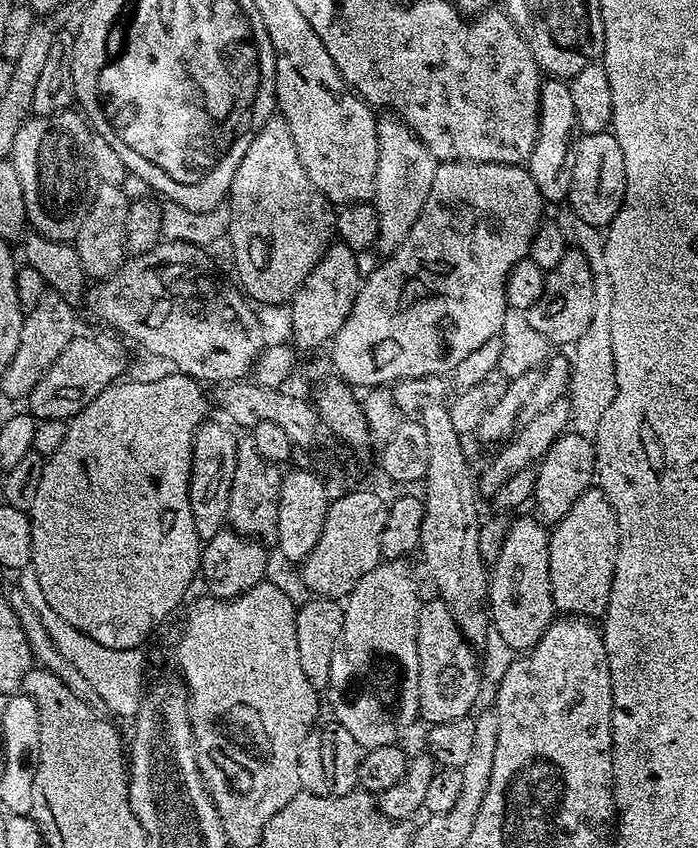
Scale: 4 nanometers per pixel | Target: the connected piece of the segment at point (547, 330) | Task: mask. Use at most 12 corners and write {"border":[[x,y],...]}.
{"border":[[576,249],[545,275],[527,327],[574,346],[594,315],[593,267]]}

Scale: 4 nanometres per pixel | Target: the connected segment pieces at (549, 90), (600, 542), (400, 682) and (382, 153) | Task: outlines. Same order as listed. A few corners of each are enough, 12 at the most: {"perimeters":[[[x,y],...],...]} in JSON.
{"perimeters":[[[568,84],[540,85],[540,129],[526,162],[545,201],[567,201],[577,131]],[[566,526],[548,537],[555,611],[608,611],[620,534]],[[403,559],[346,597],[326,695],[361,749],[416,720],[421,602]],[[395,114],[377,119],[376,248],[406,240],[439,161]]]}

